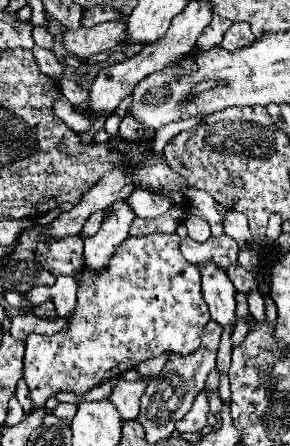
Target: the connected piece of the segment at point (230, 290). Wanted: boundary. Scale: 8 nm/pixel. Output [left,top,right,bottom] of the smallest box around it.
[199,265,235,327]

